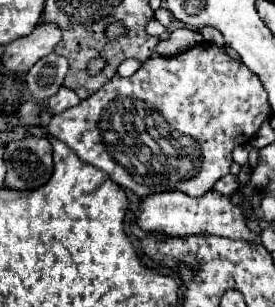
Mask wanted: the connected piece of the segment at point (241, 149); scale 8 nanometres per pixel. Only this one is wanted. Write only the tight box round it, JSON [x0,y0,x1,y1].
[233,144,252,166]

